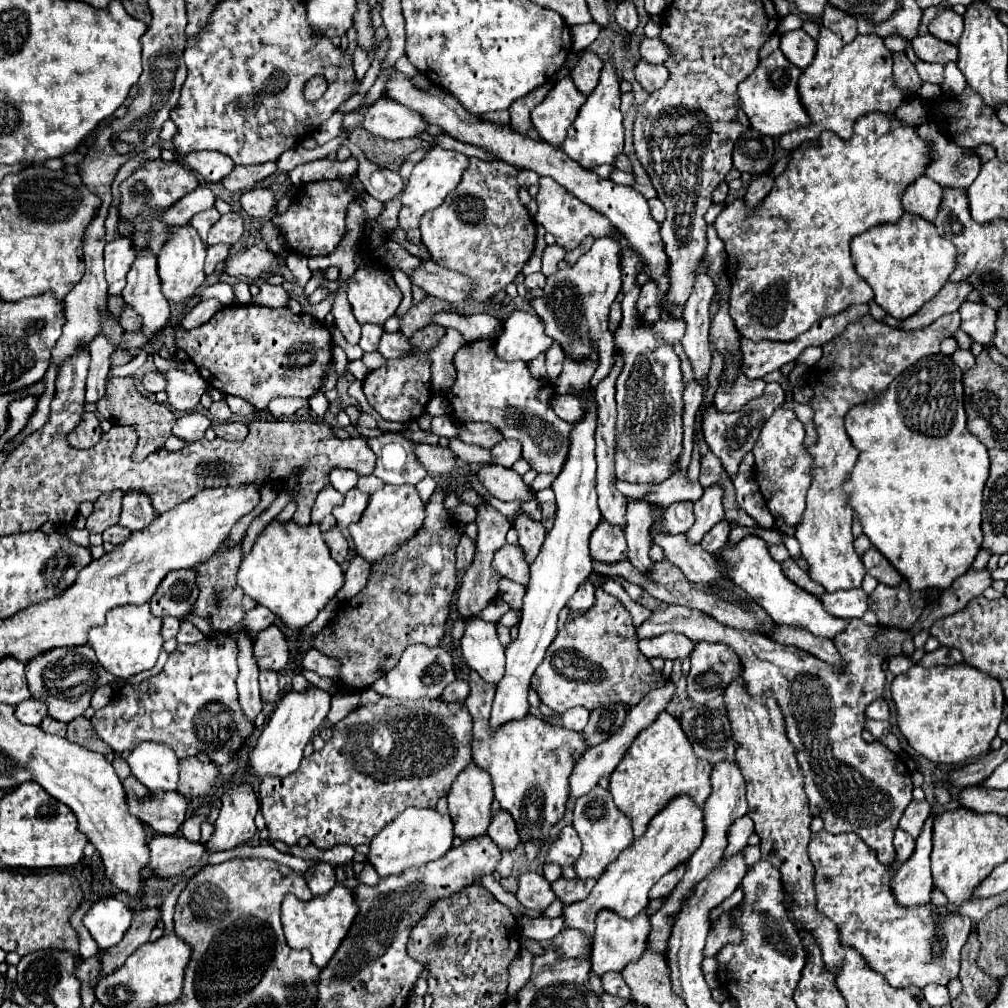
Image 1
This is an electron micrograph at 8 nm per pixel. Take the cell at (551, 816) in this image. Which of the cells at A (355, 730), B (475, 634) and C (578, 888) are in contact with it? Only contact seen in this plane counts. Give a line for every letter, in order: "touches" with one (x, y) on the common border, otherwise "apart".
A: touches (471, 728)
B: touches (482, 678)
C: apart

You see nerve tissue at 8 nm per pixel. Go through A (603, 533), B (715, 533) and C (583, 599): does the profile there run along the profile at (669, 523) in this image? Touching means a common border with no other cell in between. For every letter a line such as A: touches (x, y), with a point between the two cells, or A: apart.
A: apart
B: apart
C: apart

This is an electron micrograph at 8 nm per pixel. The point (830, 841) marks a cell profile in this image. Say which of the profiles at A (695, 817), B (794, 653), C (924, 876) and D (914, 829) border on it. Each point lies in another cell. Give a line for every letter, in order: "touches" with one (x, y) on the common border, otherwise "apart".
A: apart
B: touches (862, 841)
C: touches (896, 898)
D: apart

